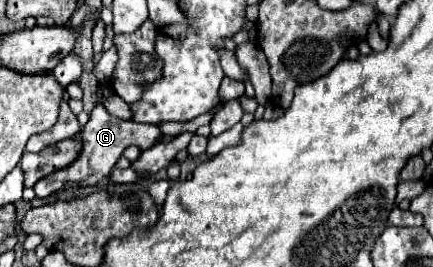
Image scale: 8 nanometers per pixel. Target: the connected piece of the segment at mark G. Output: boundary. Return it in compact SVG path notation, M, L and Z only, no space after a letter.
M94 103L90 121L82 129L82 137L84 137L84 149L82 149L82 157L78 157L78 163L74 163L74 167L70 167L66 171L56 171L54 175L48 175L46 179L42 179L42 183L36 183L36 187L34 187L36 197L46 199L46 197L50 197L62 189L74 187L74 185L88 187L88 185L100 183L102 179L106 179L110 175L110 171L118 163L118 159L126 147L138 145L142 151L146 151L162 141L162 131L158 127L146 127L144 123L122 121L118 117L112 117L106 113L106 109L100 103Z

